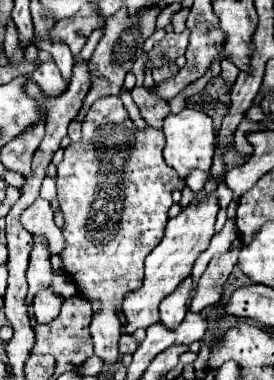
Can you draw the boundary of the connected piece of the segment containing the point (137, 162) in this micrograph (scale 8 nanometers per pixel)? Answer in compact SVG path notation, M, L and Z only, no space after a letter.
M102 96L88 110L82 122L82 138L64 150L64 160L58 166L56 188L58 202L64 214L64 240L66 246L60 252L62 268L68 278L76 284L78 294L88 302L100 302L100 310L94 312L90 322L90 336L94 340L94 354L104 358L106 364L118 360L118 338L122 334L122 324L118 314L122 312L122 302L130 292L142 286L144 278L144 258L162 240L162 228L168 220L168 208L172 206L170 192L174 188L184 188L184 180L162 160L164 132L158 128L140 130L128 116L122 100L118 96Z

